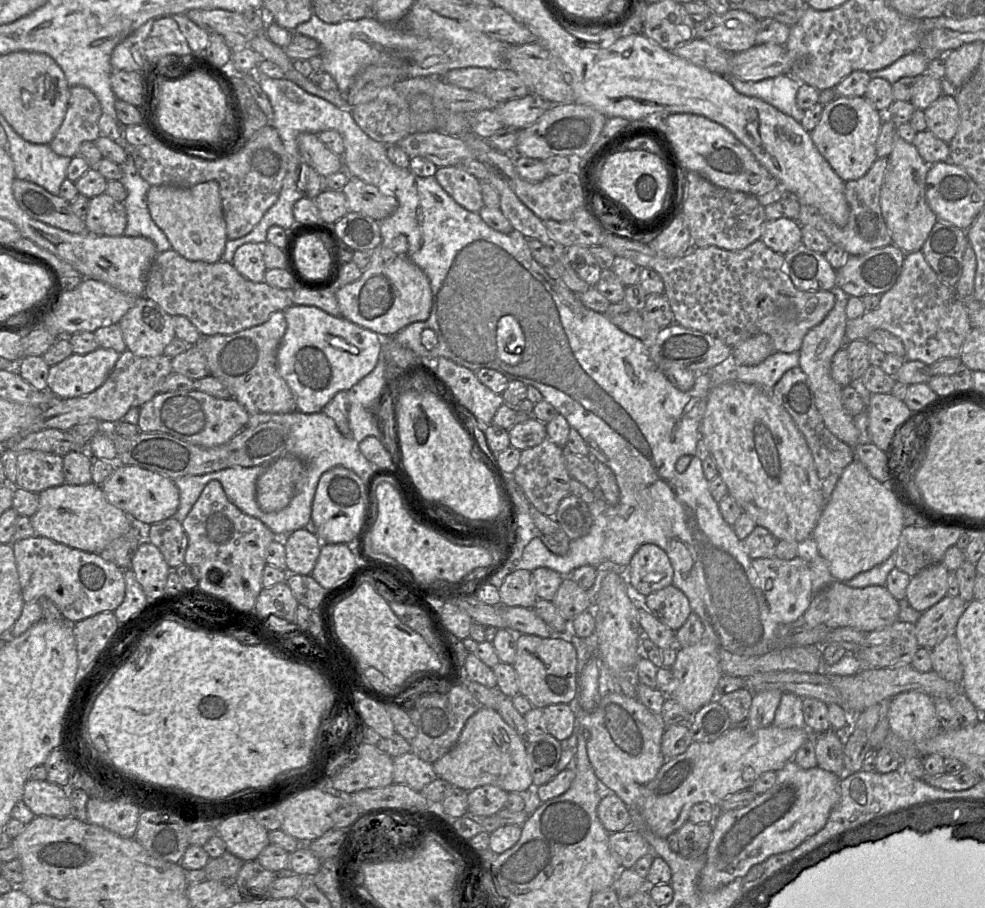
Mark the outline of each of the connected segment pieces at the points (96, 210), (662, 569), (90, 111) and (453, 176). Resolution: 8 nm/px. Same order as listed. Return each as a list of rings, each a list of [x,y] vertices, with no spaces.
[[[107,193],[94,196],[89,206],[84,223],[87,232],[106,236],[124,235],[127,225],[126,208]]]
[[[646,543],[636,550],[626,567],[626,584],[630,582],[639,594],[647,596],[672,585],[673,573],[665,551]]]
[[[84,86],[70,88],[70,97],[64,120],[49,143],[58,155],[74,157],[84,141],[96,141],[100,136],[98,120],[102,108],[95,94]]]
[[[456,166],[438,167],[435,178],[441,187],[460,206],[471,212],[479,212],[484,206],[481,181]]]

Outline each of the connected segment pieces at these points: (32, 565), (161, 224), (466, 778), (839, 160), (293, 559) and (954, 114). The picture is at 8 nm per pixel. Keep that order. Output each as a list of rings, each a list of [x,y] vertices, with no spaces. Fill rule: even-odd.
[[[30,537],[22,540],[12,542],[12,548],[15,556],[17,571],[19,575],[22,596],[25,603],[38,602],[41,597],[50,599],[60,610],[62,616],[70,623],[76,623],[85,618],[91,617],[101,612],[114,612],[114,610],[123,602],[125,596],[125,581],[124,571],[112,562],[104,560],[99,554],[80,551],[78,549],[71,548],[62,543],[55,542],[46,537]]]
[[[215,180],[189,188],[151,186],[147,206],[155,224],[164,232],[172,249],[190,261],[216,263],[221,260],[227,239],[219,184]]]
[[[481,707],[466,721],[454,747],[433,762],[432,766],[438,778],[466,792],[484,785],[499,787],[507,793],[522,793],[534,787],[528,768],[526,741],[502,719],[496,710],[487,707]]]
[[[836,97],[823,107],[821,118],[810,132],[811,138],[837,175],[844,181],[858,180],[871,168],[876,155],[883,114],[865,97]]]
[[[311,525],[309,528],[295,530],[281,539],[283,539],[286,552],[287,573],[310,575],[316,564],[322,547],[322,542],[312,530]]]
[[[941,95],[924,110],[927,130],[947,144],[955,136],[959,123],[959,108],[954,96]]]

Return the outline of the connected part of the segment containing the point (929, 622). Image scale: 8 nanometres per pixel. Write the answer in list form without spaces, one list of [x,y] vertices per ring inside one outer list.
[[[945,595],[939,602],[922,612],[915,623],[918,645],[932,649],[945,637],[954,634],[957,622],[968,603],[959,595]]]

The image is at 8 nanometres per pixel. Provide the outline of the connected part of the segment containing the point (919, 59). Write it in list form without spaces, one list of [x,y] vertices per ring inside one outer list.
[[[917,50],[901,56],[883,69],[868,73],[871,78],[883,78],[893,84],[902,77],[917,77],[927,72],[930,60],[922,51]]]

